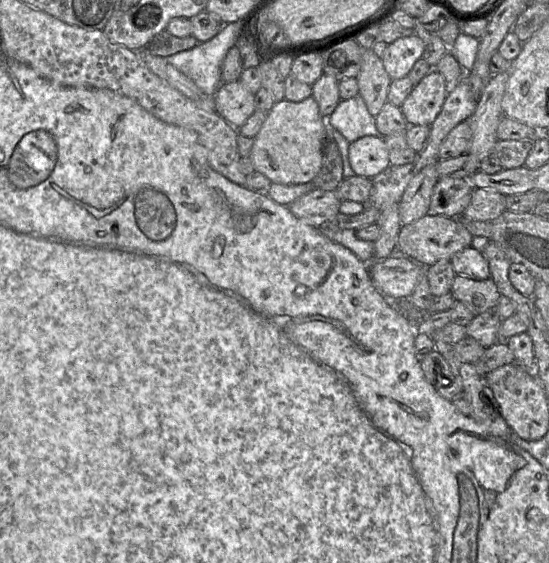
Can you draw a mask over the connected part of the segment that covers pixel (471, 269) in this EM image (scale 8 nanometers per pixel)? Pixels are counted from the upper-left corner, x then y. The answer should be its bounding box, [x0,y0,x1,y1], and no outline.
[451,243,491,280]

